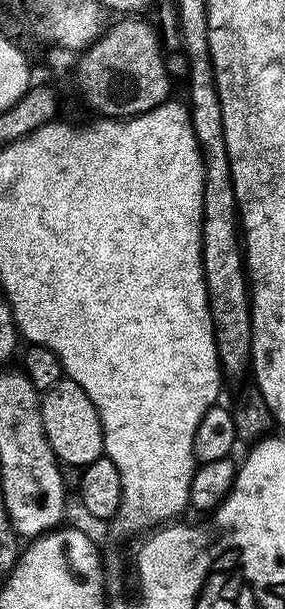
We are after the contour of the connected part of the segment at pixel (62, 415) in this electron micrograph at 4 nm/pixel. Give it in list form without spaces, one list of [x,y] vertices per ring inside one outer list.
[[[66,377],[59,379],[57,385],[53,385],[42,396],[41,406],[43,428],[49,445],[55,450],[56,459],[84,468],[104,454],[103,426],[99,420],[99,411],[93,401],[89,401],[85,389],[77,385],[77,381]]]

